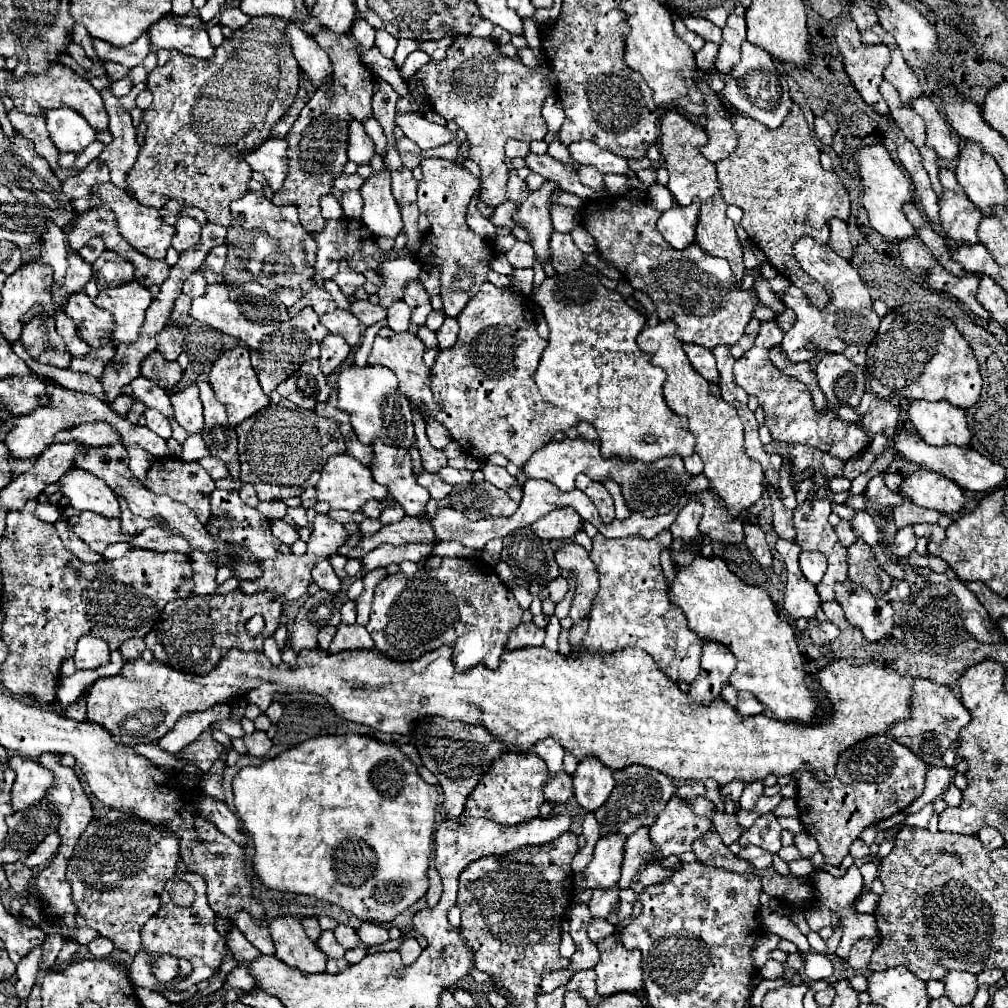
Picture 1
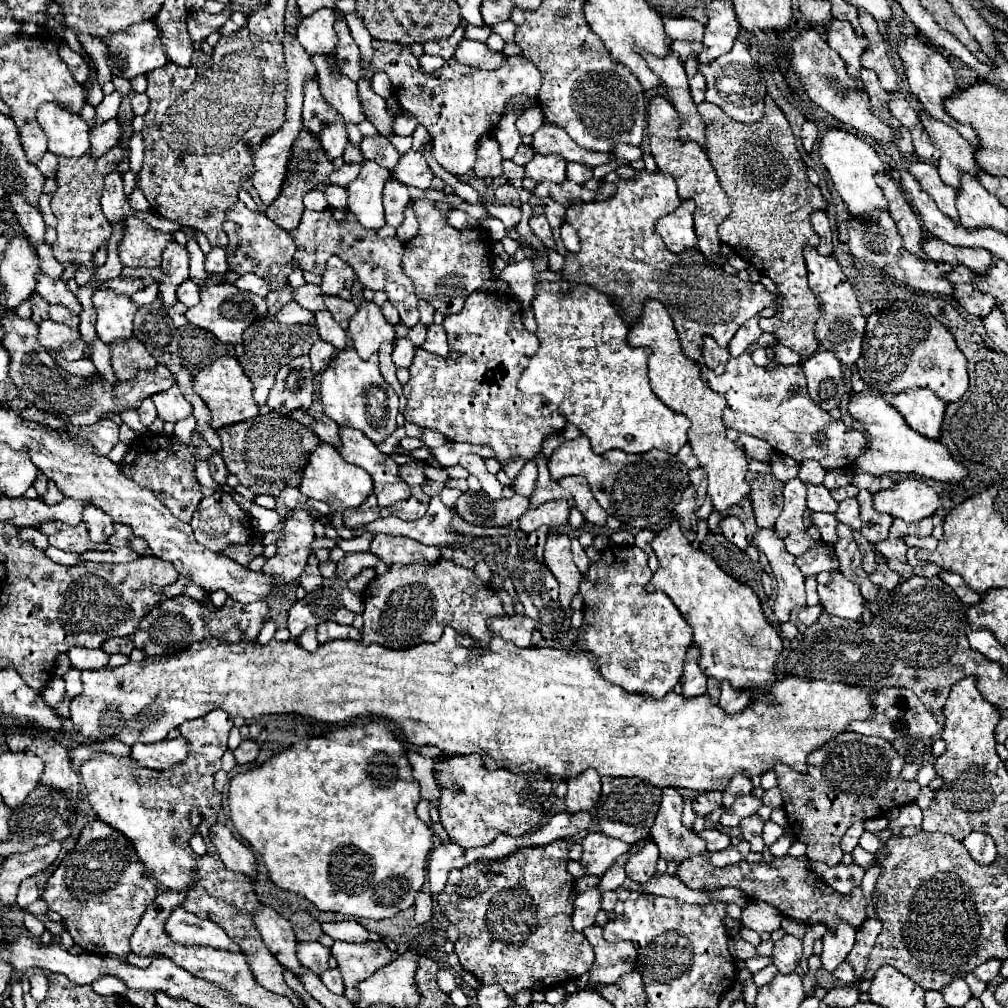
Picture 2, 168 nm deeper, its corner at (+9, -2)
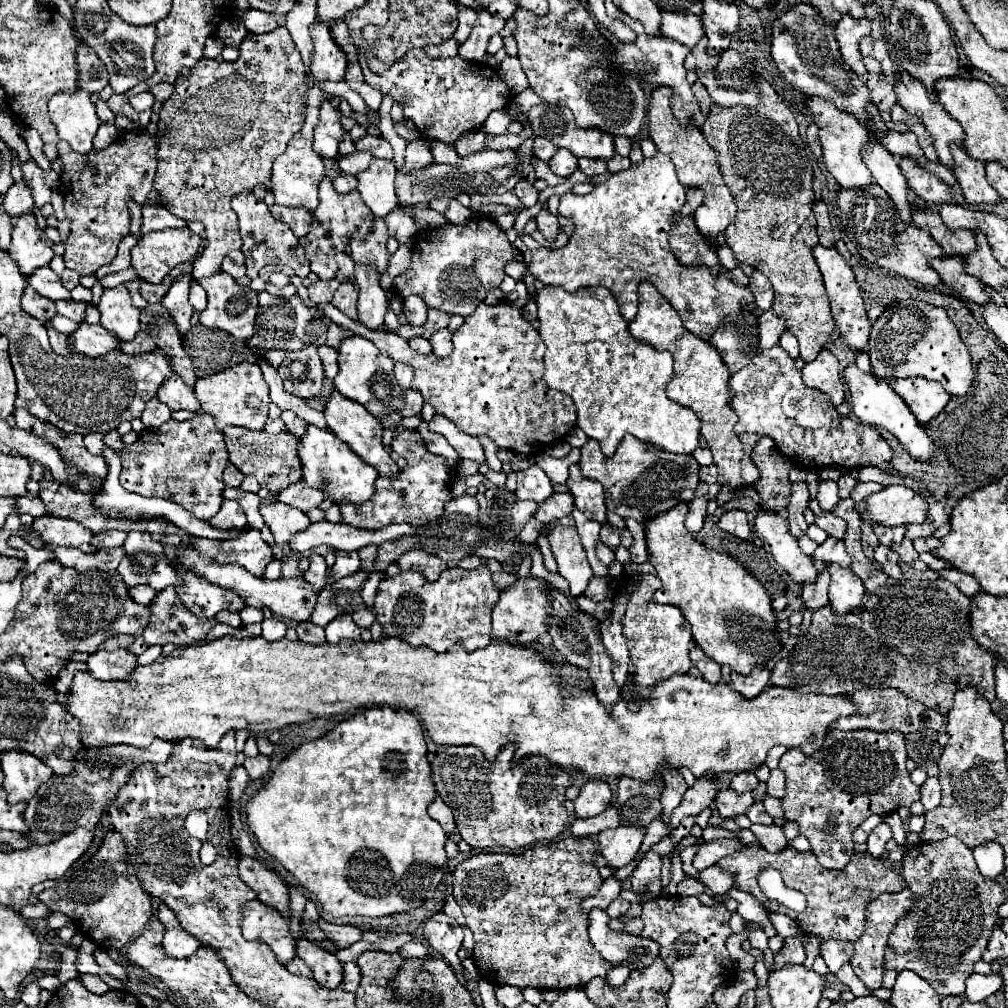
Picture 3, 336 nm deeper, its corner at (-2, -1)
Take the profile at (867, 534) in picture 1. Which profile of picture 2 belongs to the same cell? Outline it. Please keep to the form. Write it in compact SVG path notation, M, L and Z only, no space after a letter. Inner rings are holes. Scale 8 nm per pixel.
M850 498L850 500L840 502L840 508L836 512L836 518L838 518L838 522L848 524L854 532L860 532L862 530L862 522L860 522L858 512L860 512L860 508L858 508L856 498Z

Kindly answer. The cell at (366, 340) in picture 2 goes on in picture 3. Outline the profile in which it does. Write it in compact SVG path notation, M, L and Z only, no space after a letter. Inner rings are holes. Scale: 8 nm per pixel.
M355 265L355 287L359 289L359 321L369 329L383 325L387 313L385 291L379 285L379 273L369 265Z

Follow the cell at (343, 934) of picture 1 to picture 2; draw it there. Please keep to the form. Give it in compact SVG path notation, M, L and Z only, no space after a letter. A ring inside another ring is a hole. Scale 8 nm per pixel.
M336 940L332 946L332 954L338 960L338 968L342 972L346 992L344 996L352 998L352 986L372 970L378 970L380 966L386 966L390 962L390 950L384 942L364 942L364 944L348 944L342 940Z

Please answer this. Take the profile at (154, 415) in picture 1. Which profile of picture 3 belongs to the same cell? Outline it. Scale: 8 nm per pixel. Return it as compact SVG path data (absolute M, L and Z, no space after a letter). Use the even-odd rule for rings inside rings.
M157 397L147 401L147 405L141 413L141 421L147 429L157 429L159 425L163 425L169 419L171 419L171 409L165 403L161 403Z

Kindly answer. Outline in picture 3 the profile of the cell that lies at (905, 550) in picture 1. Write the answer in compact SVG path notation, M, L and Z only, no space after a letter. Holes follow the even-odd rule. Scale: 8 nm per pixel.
M903 539L899 545L893 545L891 549L893 549L893 551L901 557L901 561L907 563L907 565L915 565L917 559L919 559L919 553L915 551L915 547L913 547L913 543L911 543L909 539Z

